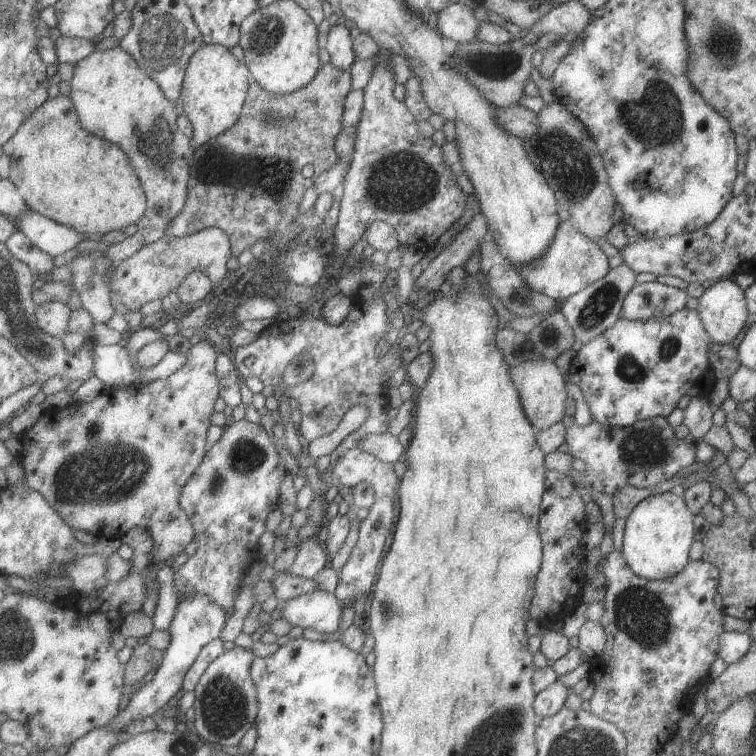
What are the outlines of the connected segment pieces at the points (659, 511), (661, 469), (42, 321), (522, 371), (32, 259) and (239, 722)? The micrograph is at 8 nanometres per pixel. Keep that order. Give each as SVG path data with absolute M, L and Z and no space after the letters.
M677 490L652 494L641 500L625 520L621 554L633 574L645 580L664 580L675 576L688 564L688 548L693 541L693 518Z
M657 416L653 419L639 420L630 426L625 426L625 428L605 428L605 426L597 424L595 420L586 426L574 424L566 429L563 443L562 449L566 454L569 454L573 459L583 461L584 474L592 491L595 494L602 492L612 496L619 488L626 485L646 488L670 479L680 469L694 462L697 441L689 434L686 434L682 439L677 439L674 435L674 428L667 424L666 418Z
M50 301L36 307L39 326L53 337L64 338L69 333L72 311L67 304Z
M545 357L509 367L509 376L513 380L513 386L517 388L517 396L521 400L523 413L536 431L549 428L555 422L561 422L564 416L566 391L561 373L554 360Z
M18 231L13 234L5 244L18 260L36 269L40 280L44 280L45 283L53 281L53 278L51 278L51 272L54 268L53 256L35 246L23 232Z
M229 645L226 652L203 674L195 691L196 701L193 707L196 710L196 719L191 727L207 743L219 744L235 751L245 734L256 725L259 713L258 690L251 676L255 658L258 657L253 650Z

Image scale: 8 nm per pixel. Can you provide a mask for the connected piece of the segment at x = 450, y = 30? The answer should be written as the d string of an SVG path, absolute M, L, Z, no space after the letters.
M462 3L447 4L437 12L437 29L456 43L473 42L477 38L478 22L473 13L474 9Z

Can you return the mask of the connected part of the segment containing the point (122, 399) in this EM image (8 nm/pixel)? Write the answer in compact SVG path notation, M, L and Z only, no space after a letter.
M202 341L194 344L187 352L187 364L169 378L158 379L151 383L133 384L129 388L115 388L108 391L104 389L91 402L74 402L65 408L49 408L45 410L41 418L30 429L19 436L24 449L16 456L25 468L27 484L30 489L41 492L42 496L64 517L75 530L83 530L92 533L98 538L109 538L110 540L122 539L133 528L147 528L154 538L154 550L152 556L154 562L163 564L169 558L177 557L183 553L189 542L196 540L196 529L189 519L188 513L181 508L181 494L185 486L192 480L193 474L197 472L207 456L207 434L211 424L211 415L215 412L215 402L219 398L219 376L217 375L218 354L216 346L211 341Z

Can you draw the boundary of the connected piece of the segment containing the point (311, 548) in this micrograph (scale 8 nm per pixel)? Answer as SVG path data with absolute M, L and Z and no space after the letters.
M316 536L303 541L298 548L298 555L293 564L285 570L305 579L315 579L330 564L331 557L328 555L325 543L320 542Z

